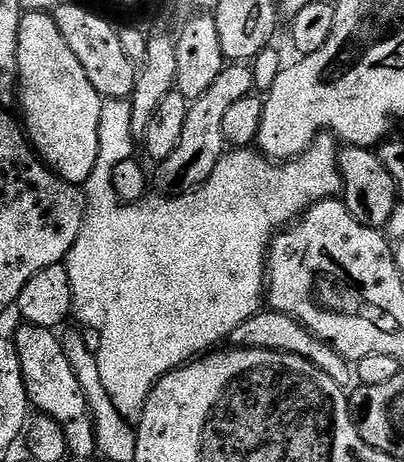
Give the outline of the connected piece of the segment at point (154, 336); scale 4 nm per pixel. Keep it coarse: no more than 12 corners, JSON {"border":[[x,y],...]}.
{"border":[[100,106],[72,310],[102,382],[158,383],[266,300],[274,237],[341,195],[338,144],[228,150],[121,204]]}

